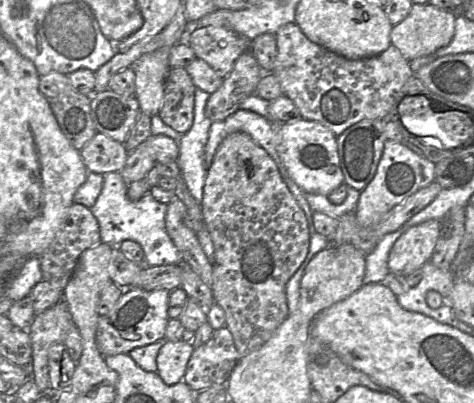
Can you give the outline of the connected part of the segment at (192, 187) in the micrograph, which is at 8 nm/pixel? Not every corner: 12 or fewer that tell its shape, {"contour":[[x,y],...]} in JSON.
{"contour":[[196,88],[193,124],[176,160],[200,206],[208,172],[204,153],[210,95]]}

